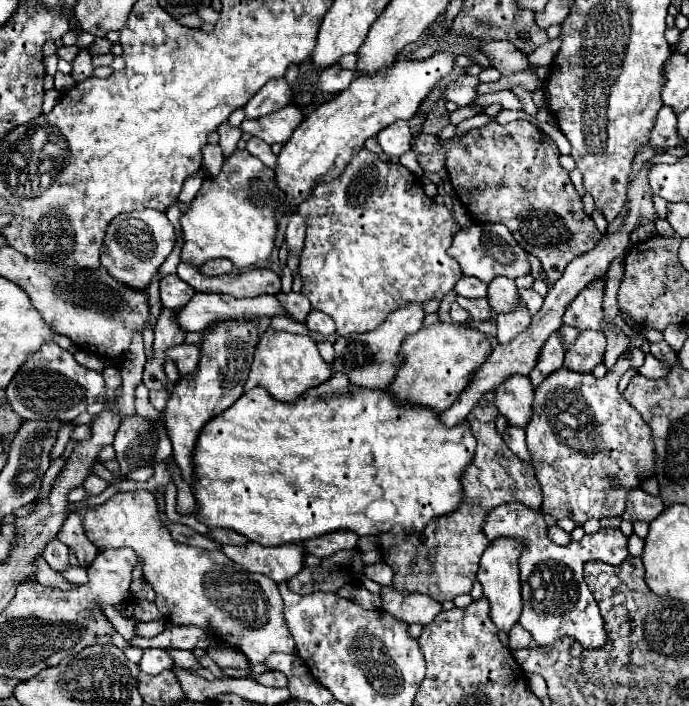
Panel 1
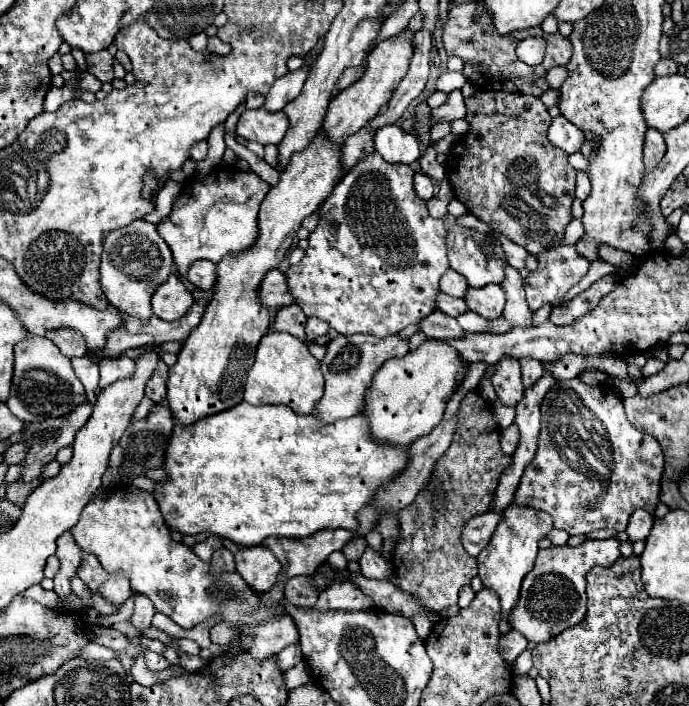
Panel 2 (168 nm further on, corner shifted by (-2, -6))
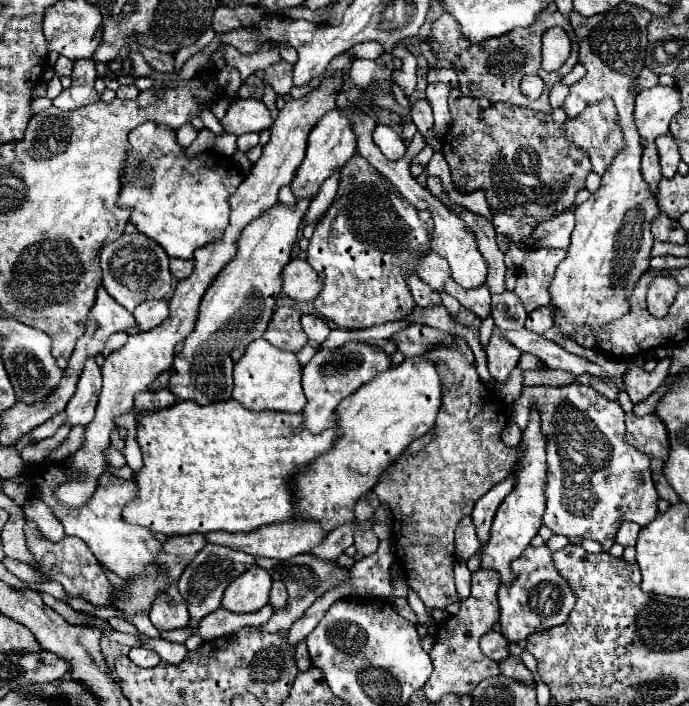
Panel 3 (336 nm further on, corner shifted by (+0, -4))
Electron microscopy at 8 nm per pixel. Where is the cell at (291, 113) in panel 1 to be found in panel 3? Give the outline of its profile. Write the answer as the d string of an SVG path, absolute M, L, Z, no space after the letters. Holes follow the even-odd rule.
M237 99L229 105L227 117L221 121L227 133L261 133L273 125L271 111L263 101L257 99Z

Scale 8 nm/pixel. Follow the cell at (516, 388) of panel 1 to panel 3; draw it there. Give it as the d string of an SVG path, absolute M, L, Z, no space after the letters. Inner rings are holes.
M497 329L493 331L485 353L489 361L489 373L499 383L507 381L509 373L517 367L519 357L521 357L521 351L515 345L511 345L507 339L503 339Z

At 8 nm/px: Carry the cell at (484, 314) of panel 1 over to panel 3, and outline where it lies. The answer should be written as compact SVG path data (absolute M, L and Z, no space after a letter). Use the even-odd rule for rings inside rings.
M409 275L409 287L413 291L413 297L415 297L415 303L419 307L437 307L441 305L441 297L437 291L433 291L427 283L423 283L419 277L415 275Z

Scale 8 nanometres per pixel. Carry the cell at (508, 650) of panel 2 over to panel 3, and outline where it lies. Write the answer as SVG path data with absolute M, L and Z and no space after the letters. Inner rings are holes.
M489 631L481 639L481 651L485 651L485 655L489 655L489 659L493 659L493 661L507 659L509 645L511 645L511 641L503 633L497 633L497 631Z

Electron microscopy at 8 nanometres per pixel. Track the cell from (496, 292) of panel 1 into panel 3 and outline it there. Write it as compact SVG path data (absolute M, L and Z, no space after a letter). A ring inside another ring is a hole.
M449 279L449 283L445 283L445 293L453 295L465 309L473 311L481 319L487 319L491 315L491 293L487 285L481 285L477 289L465 289Z

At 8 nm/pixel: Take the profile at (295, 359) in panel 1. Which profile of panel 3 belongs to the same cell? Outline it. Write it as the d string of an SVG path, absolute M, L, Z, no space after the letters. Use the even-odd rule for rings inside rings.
M257 339L249 345L249 351L245 351L245 355L235 363L233 377L233 399L237 399L247 409L301 413L307 403L301 389L301 365L297 361L297 355L277 349L265 339Z

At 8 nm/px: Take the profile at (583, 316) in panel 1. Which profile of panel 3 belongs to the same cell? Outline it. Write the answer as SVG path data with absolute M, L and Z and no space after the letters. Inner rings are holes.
M551 305L541 307L541 309L533 311L533 313L529 313L527 323L525 323L525 327L527 327L529 331L541 333L541 335L543 335L549 327L553 327L553 325L555 325L555 309L553 309Z

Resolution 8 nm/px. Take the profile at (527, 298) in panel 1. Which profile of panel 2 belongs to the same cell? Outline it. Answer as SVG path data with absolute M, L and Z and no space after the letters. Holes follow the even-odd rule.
M563 245L563 247L549 249L547 253L539 253L537 263L539 263L539 267L523 279L523 287L525 287L525 293L527 293L527 303L529 303L529 309L533 313L543 305L559 305L563 301L565 293L575 283L579 283L589 271L589 261L579 257L573 245Z

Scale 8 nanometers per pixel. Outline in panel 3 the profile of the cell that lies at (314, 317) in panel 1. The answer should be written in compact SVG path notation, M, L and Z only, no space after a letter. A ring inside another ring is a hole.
M303 315L301 317L301 325L303 325L303 331L307 333L307 337L317 341L317 343L323 343L327 339L329 331L331 331L329 325L317 315Z

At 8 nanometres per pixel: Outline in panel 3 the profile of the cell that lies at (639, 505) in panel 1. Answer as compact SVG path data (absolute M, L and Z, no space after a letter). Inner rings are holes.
M625 521L625 523L619 527L619 531L617 531L617 539L615 539L615 541L621 543L623 547L627 547L627 545L635 545L639 531L641 531L641 527L637 527L637 523L633 523L633 521Z

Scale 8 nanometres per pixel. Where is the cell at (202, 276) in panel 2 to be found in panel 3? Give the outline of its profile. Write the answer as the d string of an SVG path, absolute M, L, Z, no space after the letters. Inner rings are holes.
M171 259L171 273L173 273L173 277L177 277L179 281L181 279L187 279L189 275L191 275L191 271L193 271L193 267L195 267L195 261L193 259Z

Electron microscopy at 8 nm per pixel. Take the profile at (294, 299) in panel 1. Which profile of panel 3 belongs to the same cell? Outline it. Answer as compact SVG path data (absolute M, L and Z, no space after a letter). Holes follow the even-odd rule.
M291 307L275 309L273 319L271 319L263 339L279 349L297 353L309 341L305 331L301 329L299 319L301 319L301 315L297 309L291 309Z

